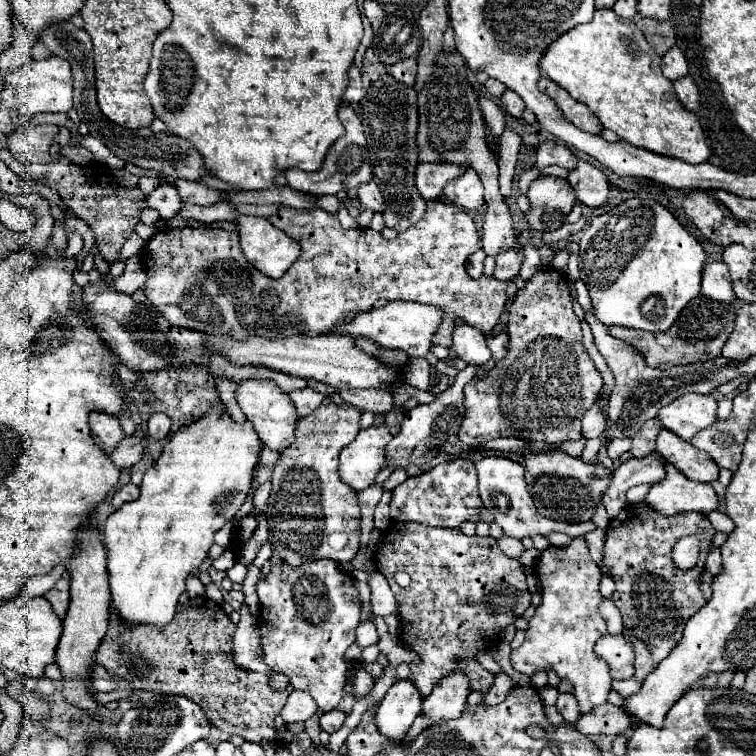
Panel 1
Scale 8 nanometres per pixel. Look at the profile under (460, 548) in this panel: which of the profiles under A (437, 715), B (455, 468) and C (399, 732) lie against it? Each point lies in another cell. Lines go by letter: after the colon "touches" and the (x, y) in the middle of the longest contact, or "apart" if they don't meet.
A: touches (447, 676)
B: touches (425, 524)
C: touches (415, 688)

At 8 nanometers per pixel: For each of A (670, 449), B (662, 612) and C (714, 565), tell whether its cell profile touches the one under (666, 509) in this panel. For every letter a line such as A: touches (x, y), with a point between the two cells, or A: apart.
A: touches (686, 475)
B: touches (672, 516)
C: apart

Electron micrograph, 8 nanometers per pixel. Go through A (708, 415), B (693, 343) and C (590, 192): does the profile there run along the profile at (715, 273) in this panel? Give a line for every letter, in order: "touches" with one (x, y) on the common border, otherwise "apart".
A: apart
B: touches (716, 300)
C: apart

